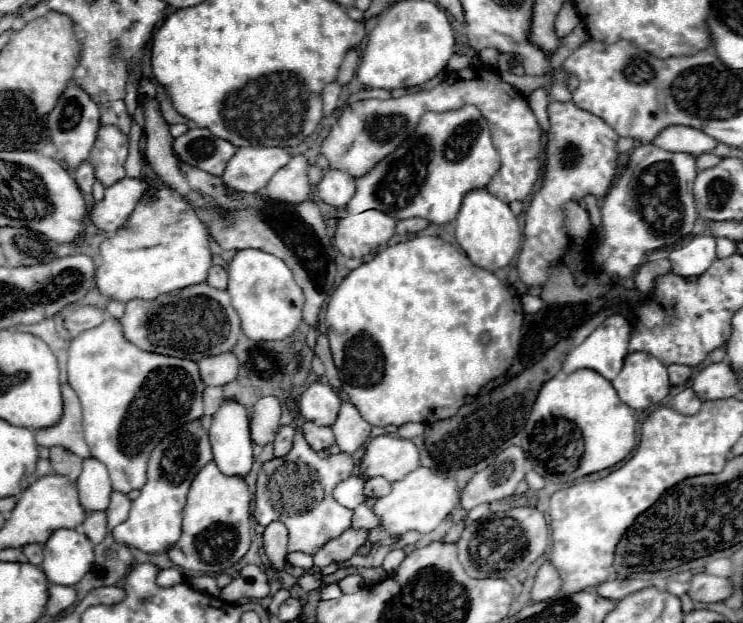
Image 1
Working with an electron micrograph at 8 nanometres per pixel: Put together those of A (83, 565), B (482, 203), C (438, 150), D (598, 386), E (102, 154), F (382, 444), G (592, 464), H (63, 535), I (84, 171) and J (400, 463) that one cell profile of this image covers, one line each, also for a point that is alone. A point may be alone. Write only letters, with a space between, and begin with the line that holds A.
A H
B
C
D G
E
F J
I

